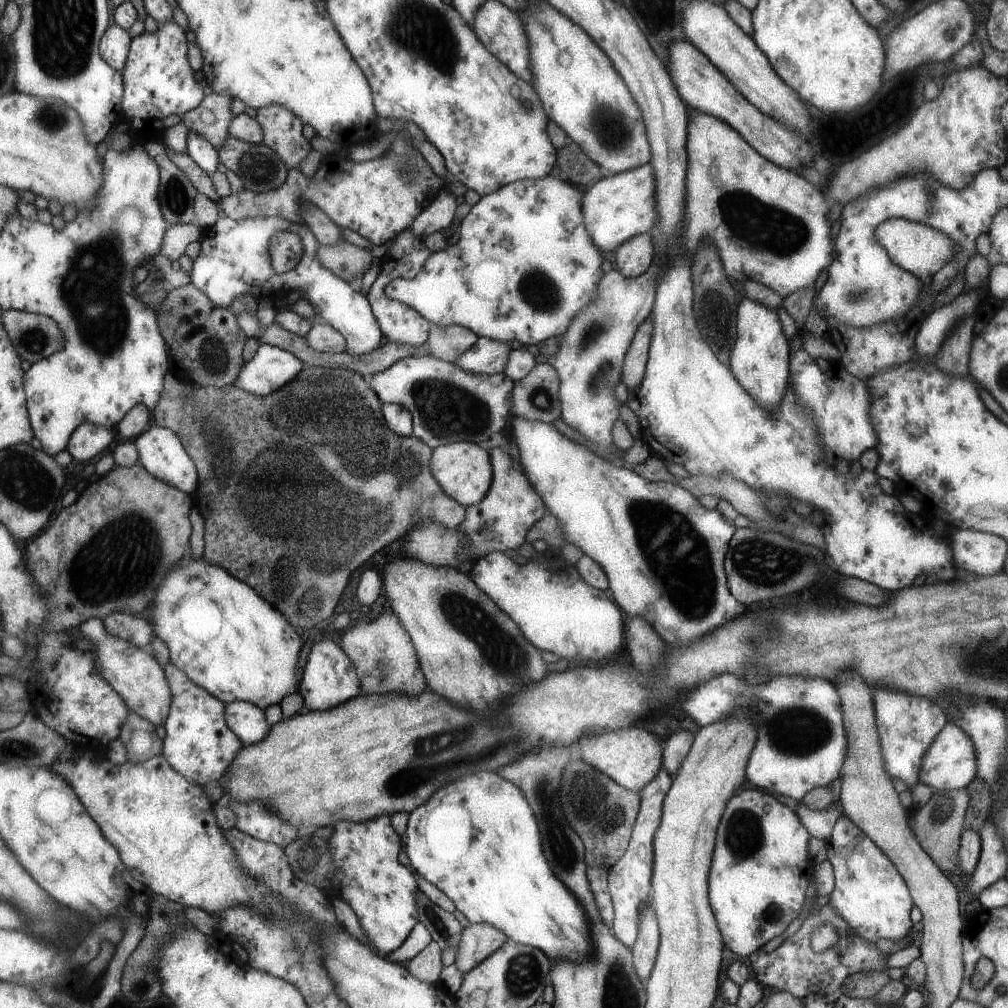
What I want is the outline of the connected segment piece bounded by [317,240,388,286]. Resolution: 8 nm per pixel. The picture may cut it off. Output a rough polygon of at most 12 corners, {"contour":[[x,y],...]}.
{"contour":[[343,240],[321,245],[317,258],[334,275],[357,286],[386,245],[367,250]]}

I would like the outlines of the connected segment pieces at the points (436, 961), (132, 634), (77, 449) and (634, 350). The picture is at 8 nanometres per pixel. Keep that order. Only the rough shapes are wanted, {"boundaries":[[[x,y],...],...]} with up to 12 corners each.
{"boundaries":[[[430,942],[405,967],[422,982],[442,972],[442,948]],[[118,612],[105,622],[114,636],[148,646],[153,626],[146,618]],[[81,425],[68,451],[86,462],[120,439],[117,429]],[[648,318],[625,358],[622,384],[640,387],[648,365],[653,325]]]}

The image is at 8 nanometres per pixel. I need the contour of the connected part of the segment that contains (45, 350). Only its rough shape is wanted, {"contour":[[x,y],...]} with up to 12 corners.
{"contour":[[8,310],[5,328],[31,364],[66,346],[59,323]]}

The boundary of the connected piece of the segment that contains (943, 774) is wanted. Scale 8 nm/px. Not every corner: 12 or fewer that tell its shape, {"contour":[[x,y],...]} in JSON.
{"contour":[[950,723],[923,759],[921,782],[937,791],[966,789],[977,750]]}

